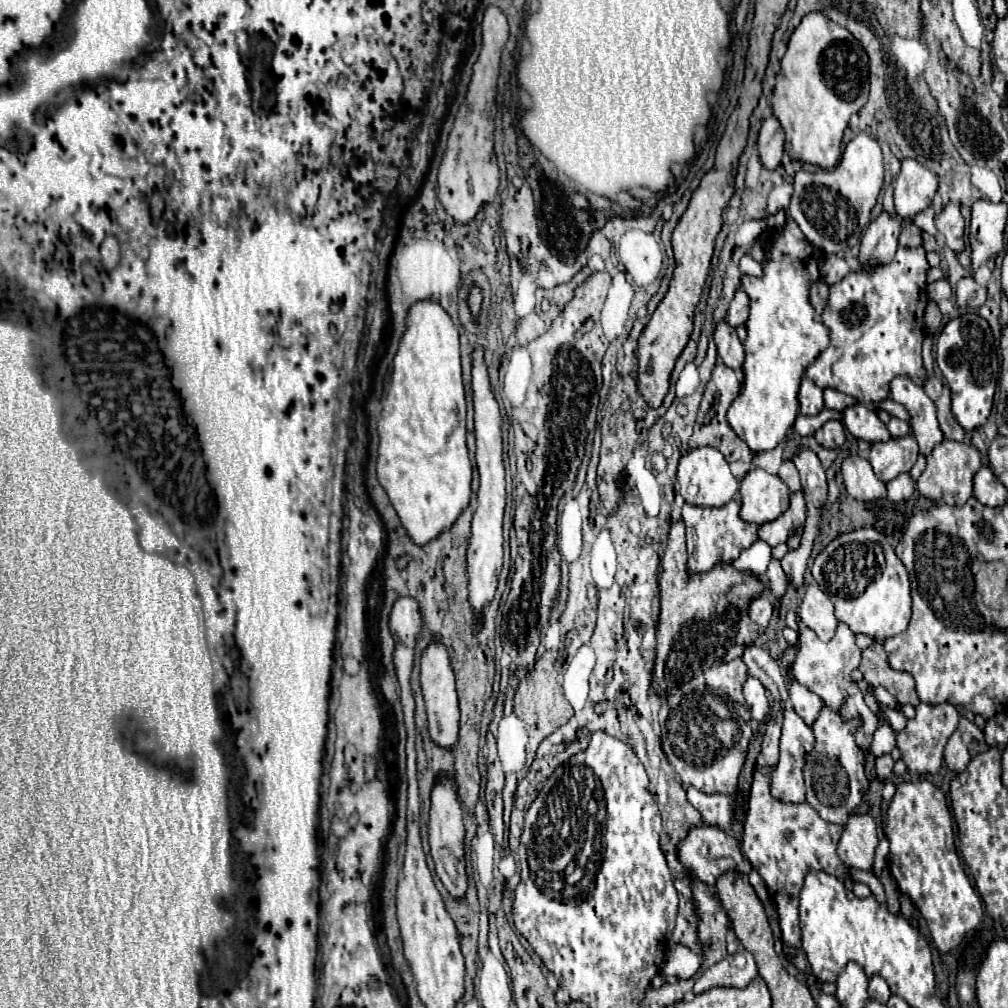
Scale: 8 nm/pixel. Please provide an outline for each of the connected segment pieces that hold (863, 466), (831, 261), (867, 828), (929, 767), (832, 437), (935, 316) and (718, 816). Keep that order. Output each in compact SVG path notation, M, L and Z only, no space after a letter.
M852 454L842 462L842 478L846 492L860 502L872 502L886 494L884 482L876 478L870 462L858 454Z
M834 254L826 256L826 260L824 260L824 264L822 264L822 270L820 270L822 280L824 280L828 286L840 282L840 280L846 278L850 272L852 272L850 264L848 264L842 256L834 256Z
M852 814L838 844L838 856L848 868L870 872L878 846L876 822L868 814Z
M918 704L916 706L916 718L908 720L908 726L898 734L898 750L902 754L902 760L906 762L908 772L914 774L934 774L942 766L942 750L956 730L960 720L960 714L952 704Z
M828 420L816 434L814 434L816 442L820 442L824 448L830 450L840 450L840 446L844 444L844 426L838 420Z
M930 300L928 306L926 306L926 312L924 312L926 332L928 332L928 334L938 332L938 328L940 328L940 320L942 320L942 314L940 314L940 310L938 310L938 304Z
M688 786L686 794L688 794L688 802L702 814L704 824L716 826L724 832L730 830L732 808L726 794L704 794L694 786Z

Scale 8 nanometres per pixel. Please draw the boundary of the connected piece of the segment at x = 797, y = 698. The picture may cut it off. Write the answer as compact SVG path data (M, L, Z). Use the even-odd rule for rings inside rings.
M792 682L788 692L790 692L792 708L796 710L796 714L800 714L800 718L812 728L812 722L816 722L824 702L814 692L810 692L806 686L802 686L798 682Z

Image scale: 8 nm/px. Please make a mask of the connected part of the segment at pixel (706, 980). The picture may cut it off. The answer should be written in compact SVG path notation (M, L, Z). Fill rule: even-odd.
M738 948L734 954L726 956L724 960L716 962L714 966L710 966L702 972L696 978L694 992L702 994L716 986L746 988L752 982L752 978L756 978L756 976L758 976L758 970L756 970L754 956L748 950Z

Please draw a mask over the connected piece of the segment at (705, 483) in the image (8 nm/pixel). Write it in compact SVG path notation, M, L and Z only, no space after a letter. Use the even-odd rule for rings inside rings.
M710 446L696 448L684 454L678 462L676 478L680 486L678 492L684 496L686 502L696 506L724 506L738 494L738 480L730 474L728 462L716 448L710 448Z

